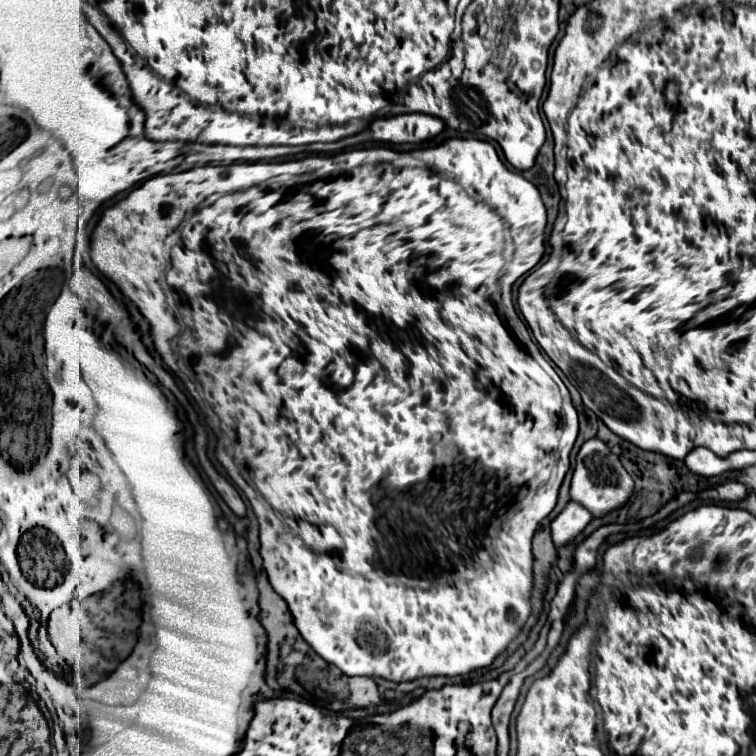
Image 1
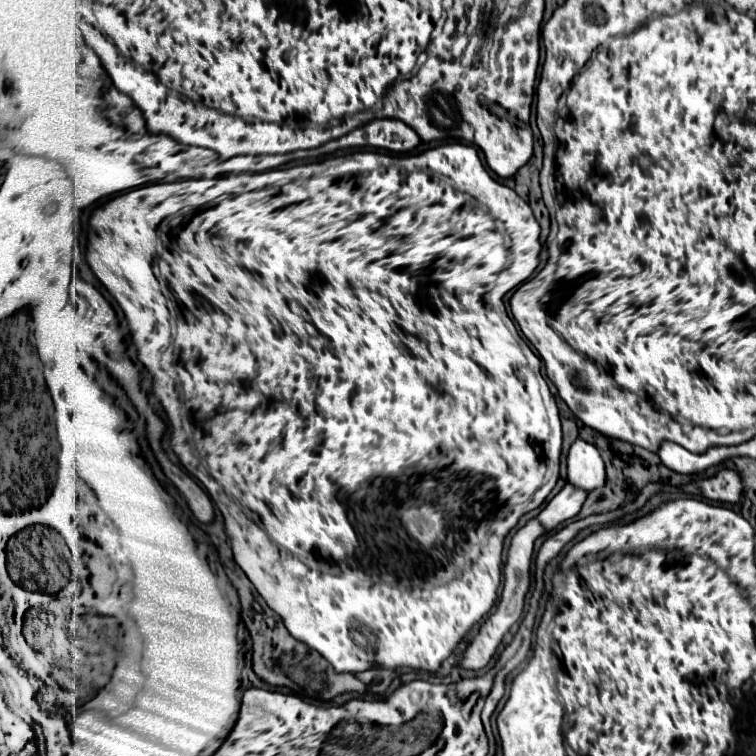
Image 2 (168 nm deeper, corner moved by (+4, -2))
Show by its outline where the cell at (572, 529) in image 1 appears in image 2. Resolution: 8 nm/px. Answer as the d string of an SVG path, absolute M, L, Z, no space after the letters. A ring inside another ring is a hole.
M566 483L548 503L546 507L540 511L538 519L542 521L542 525L546 527L546 531L554 529L558 523L572 519L584 505L586 501L586 491L578 489L570 483Z

